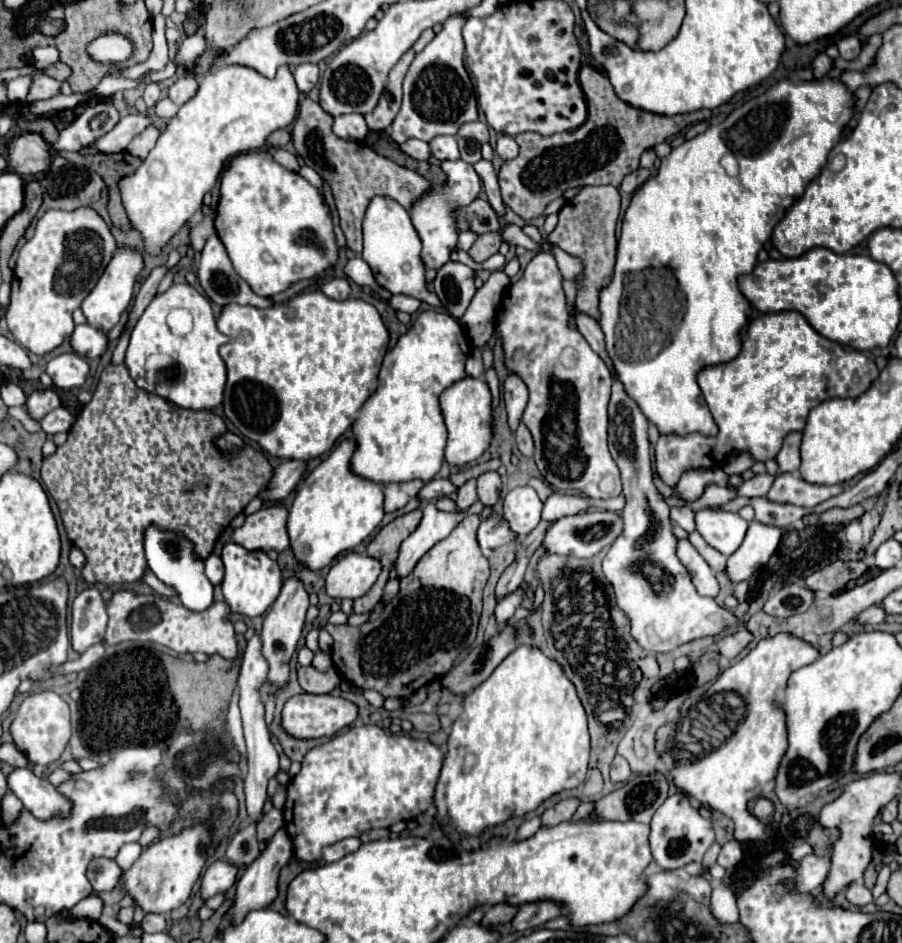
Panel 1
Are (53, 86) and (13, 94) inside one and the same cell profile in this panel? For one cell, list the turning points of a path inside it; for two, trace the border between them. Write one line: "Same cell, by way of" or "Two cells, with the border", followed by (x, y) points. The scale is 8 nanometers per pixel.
Two cells, with the border (25, 104), (25, 99), (27, 93), (29, 92), (30, 84), (32, 83), (33, 73)

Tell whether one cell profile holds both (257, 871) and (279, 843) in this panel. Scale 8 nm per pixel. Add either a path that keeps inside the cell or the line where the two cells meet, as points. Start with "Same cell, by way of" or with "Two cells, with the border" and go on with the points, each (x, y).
Same cell, by way of (270, 857)

